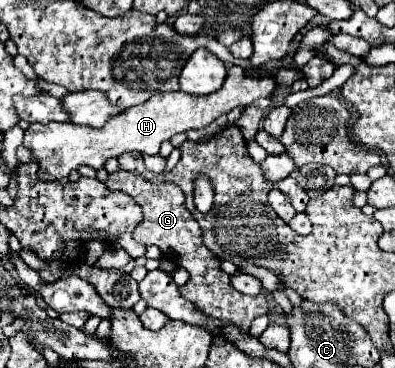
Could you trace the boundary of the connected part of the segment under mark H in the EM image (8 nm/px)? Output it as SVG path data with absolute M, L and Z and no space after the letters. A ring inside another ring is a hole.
M234 65L228 71L228 77L222 85L222 91L214 95L196 97L184 91L176 93L156 93L144 105L130 107L126 113L108 119L104 127L78 127L72 123L34 123L28 127L24 135L24 145L32 147L34 161L40 163L40 179L56 181L68 177L70 171L80 165L88 165L94 169L102 169L110 157L118 157L126 151L138 151L144 155L156 155L160 143L170 139L176 133L184 133L188 129L202 129L216 121L220 115L230 113L236 107L248 107L252 101L260 97L270 97L278 87L274 77L252 77L246 75L242 67Z

